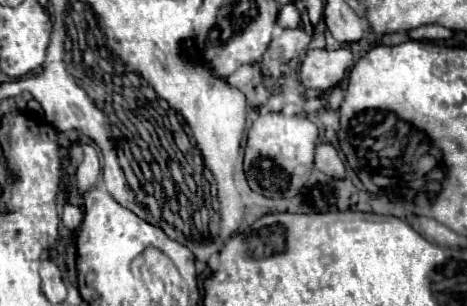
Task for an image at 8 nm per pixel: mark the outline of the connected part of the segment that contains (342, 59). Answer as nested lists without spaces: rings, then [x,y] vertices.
[[[308,49],[300,65],[300,83],[306,89],[330,91],[336,87],[352,63],[352,53],[348,49]]]

